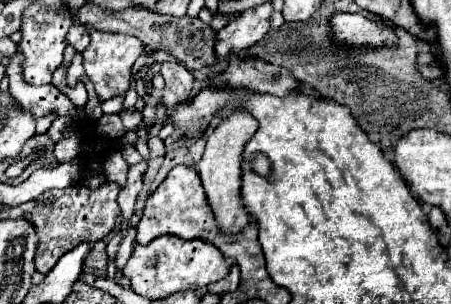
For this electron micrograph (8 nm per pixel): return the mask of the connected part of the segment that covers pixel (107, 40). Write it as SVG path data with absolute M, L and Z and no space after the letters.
M91 27L89 29L89 35L91 35L91 43L89 47L83 51L83 65L85 65L85 75L87 79L93 83L95 87L95 93L99 95L99 101L107 101L107 99L113 99L113 97L123 97L131 85L131 67L133 63L137 61L137 57L143 53L143 43L139 43L139 39L131 37L131 35L121 35L121 33L101 33L101 31L95 31Z

